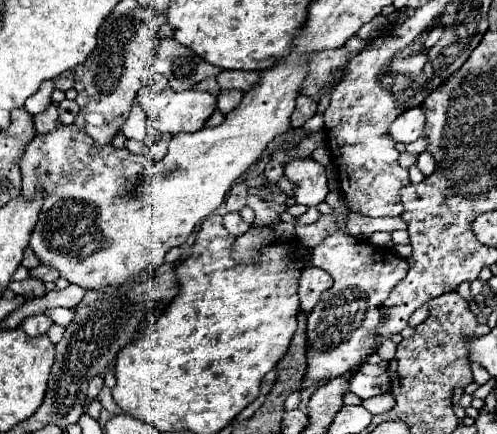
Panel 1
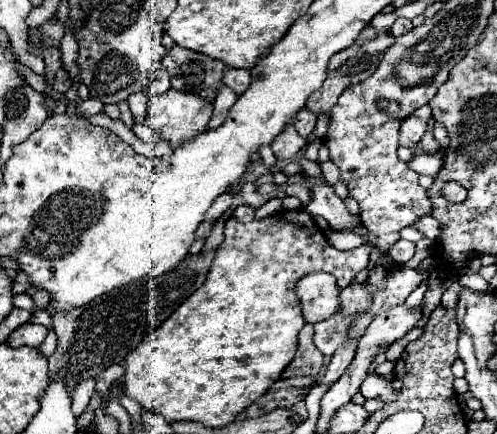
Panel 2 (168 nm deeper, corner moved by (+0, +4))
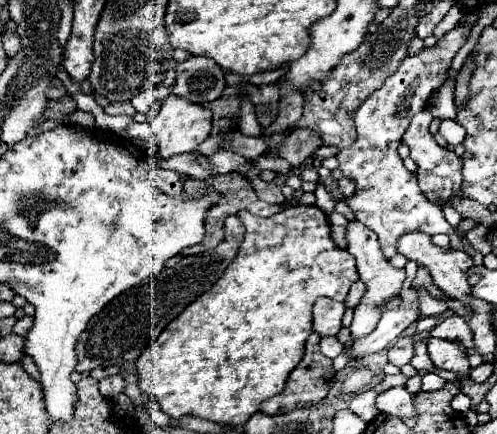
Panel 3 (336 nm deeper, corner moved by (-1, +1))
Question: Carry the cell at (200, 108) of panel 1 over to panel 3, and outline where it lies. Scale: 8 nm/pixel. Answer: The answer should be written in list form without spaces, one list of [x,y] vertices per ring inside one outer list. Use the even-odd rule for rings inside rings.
[[[169,94],[163,100],[159,114],[151,122],[151,134],[153,136],[149,138],[149,142],[153,142],[157,146],[157,150],[159,150],[157,154],[161,158],[171,158],[171,156],[183,154],[183,152],[193,152],[211,134],[211,110],[205,106],[199,106],[199,104],[191,104],[175,94]]]

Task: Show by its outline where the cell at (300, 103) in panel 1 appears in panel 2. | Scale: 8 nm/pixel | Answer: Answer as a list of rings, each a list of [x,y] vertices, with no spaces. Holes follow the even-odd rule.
[[[302,109],[302,111],[298,111],[296,115],[294,115],[294,127],[296,127],[296,131],[302,135],[302,137],[308,137],[312,131],[314,131],[314,127],[316,127],[316,115],[312,113],[312,111],[308,111],[308,109]]]

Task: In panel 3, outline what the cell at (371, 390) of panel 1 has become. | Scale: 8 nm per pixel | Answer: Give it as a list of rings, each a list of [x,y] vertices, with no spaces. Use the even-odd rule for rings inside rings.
[[[403,386],[381,392],[377,396],[377,410],[383,414],[393,414],[393,416],[401,416],[401,418],[411,418],[415,412],[411,394]]]

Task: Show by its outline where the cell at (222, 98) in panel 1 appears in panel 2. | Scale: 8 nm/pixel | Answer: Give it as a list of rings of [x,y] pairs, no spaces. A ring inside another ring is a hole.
[[[228,69],[224,75],[224,83],[232,87],[236,95],[242,95],[246,91],[248,81],[250,81],[250,71],[246,69]]]

